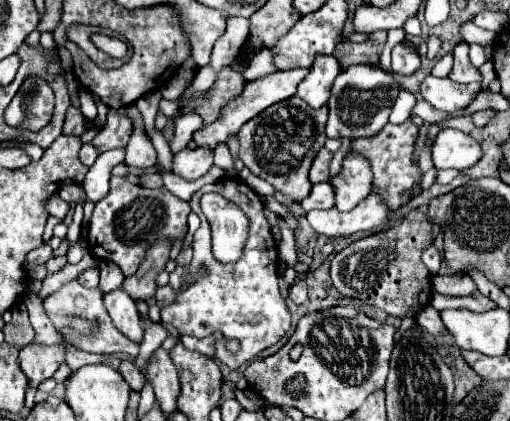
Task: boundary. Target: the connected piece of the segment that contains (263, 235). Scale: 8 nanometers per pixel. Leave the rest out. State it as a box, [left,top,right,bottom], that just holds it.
[162,179,290,369]

